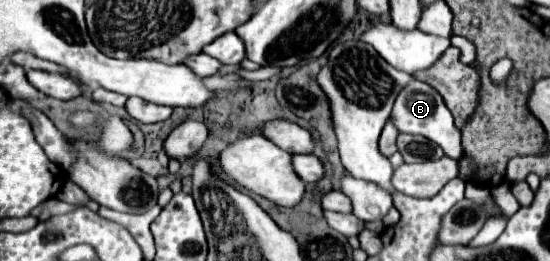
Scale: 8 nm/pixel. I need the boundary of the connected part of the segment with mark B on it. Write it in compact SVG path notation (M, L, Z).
M414 80L414 82L408 82L402 88L402 92L398 94L398 98L394 102L390 120L394 122L394 126L398 126L398 132L404 132L404 134L420 134L424 138L430 138L450 158L458 160L462 156L461 132L456 128L454 118L452 118L450 110L446 108L442 96L434 88L430 88L426 82Z

